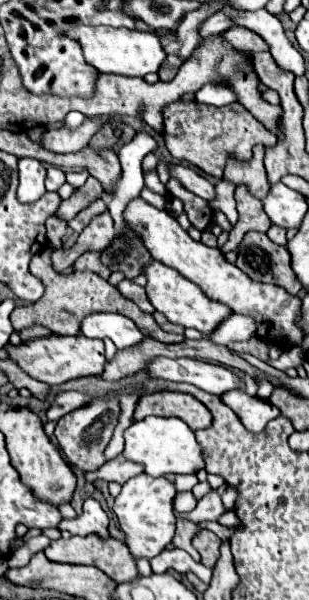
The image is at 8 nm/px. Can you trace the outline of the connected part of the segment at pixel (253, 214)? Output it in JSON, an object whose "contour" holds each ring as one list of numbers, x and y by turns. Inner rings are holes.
{"contour":[[237,186,235,188,235,202,237,202,237,212,239,212,239,222,231,230,229,240,221,246,223,254,237,250,245,232,249,232,249,230,267,232,269,226,271,226,269,218,263,214,261,202,247,190,247,186]]}

